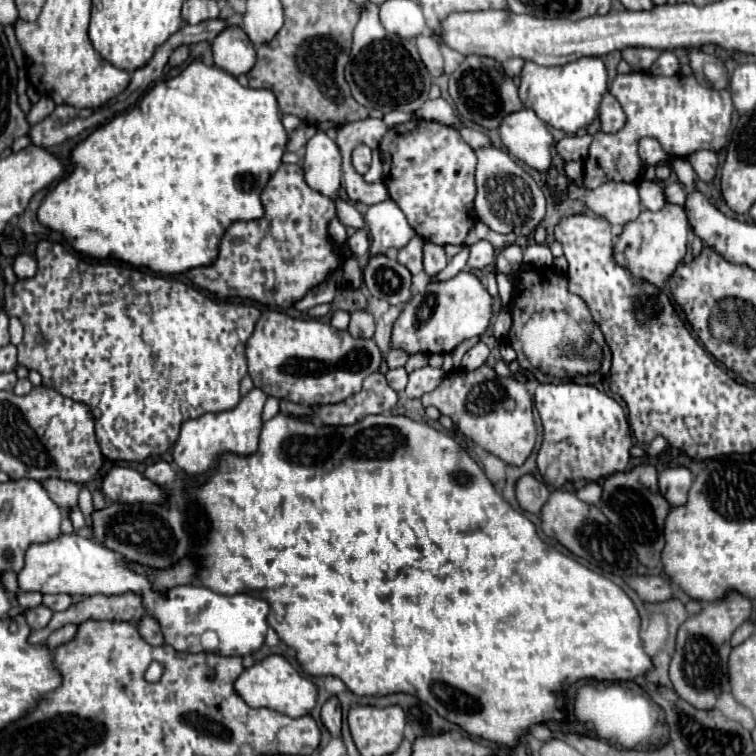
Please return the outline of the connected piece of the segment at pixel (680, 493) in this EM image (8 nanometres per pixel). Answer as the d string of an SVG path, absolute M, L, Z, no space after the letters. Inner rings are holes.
M676 466L676 468L666 468L660 474L660 490L666 494L666 500L672 506L682 506L688 498L688 490L692 486L692 472L686 466Z

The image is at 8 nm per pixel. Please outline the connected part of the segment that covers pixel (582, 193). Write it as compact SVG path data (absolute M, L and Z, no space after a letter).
M606 182L594 190L570 184L570 196L584 202L596 216L620 226L638 218L642 210L638 190L628 182Z

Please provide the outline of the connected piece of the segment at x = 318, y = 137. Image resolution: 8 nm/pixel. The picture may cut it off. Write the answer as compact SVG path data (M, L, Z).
M318 130L306 144L304 176L310 188L326 194L332 200L338 196L342 180L342 154L336 142L330 140L322 130Z

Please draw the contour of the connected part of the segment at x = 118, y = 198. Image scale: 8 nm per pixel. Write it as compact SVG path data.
M192 62L190 66L186 66L186 70L182 74L178 74L172 80L166 82L158 82L136 106L136 110L132 112L124 112L118 114L116 118L112 118L106 126L100 126L96 132L92 132L82 144L78 144L72 152L74 158L74 172L58 182L42 200L40 208L38 208L38 220L56 230L62 232L66 236L66 240L72 244L74 250L92 256L92 258L114 258L114 260L122 260L128 262L132 266L146 266L152 272L158 274L180 274L186 272L190 268L198 268L198 266L208 266L218 258L218 246L220 240L226 232L226 228L236 222L236 220L258 220L264 216L264 206L260 202L260 192L264 190L264 186L268 184L270 176L278 170L278 166L282 164L282 154L286 150L286 142L288 142L288 132L282 126L280 120L280 110L278 110L278 102L274 92L270 90L254 90L254 88L244 88L238 84L238 80L224 72L222 68L216 66L206 66L204 62Z

